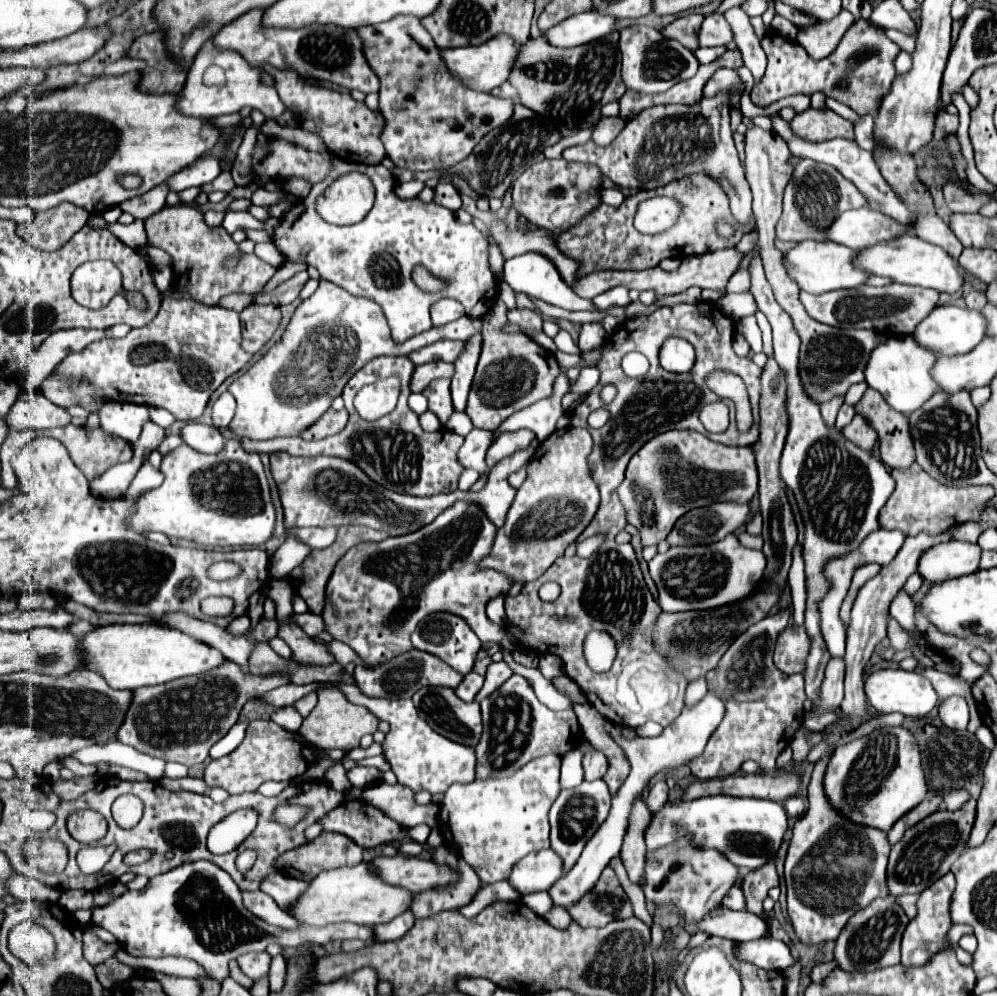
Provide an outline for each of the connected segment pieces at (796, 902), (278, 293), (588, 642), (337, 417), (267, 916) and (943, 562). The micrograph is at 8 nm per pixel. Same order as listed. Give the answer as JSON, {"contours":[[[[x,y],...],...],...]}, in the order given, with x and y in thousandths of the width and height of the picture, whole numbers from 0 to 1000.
{"contours":[[[[834,757],[817,765],[811,785],[811,811],[795,829],[789,863],[789,918],[795,936],[807,950],[838,944],[850,924],[878,902],[892,900],[890,861],[892,843],[882,831],[854,825],[834,809],[825,793],[825,779]]],[[[298,273],[294,279],[286,281],[284,285],[274,289],[272,293],[258,293],[258,295],[254,295],[254,303],[256,305],[270,305],[270,303],[274,303],[276,307],[292,305],[300,297],[300,293],[302,293],[302,289],[304,289],[304,285],[308,281],[310,281],[308,273]]],[[[593,633],[585,645],[585,657],[595,675],[609,675],[619,659],[619,649],[613,637]]],[[[328,412],[324,416],[324,420],[320,424],[316,424],[316,428],[312,428],[308,434],[302,436],[304,442],[322,442],[322,440],[328,440],[328,438],[334,438],[338,436],[340,432],[344,432],[344,428],[348,426],[348,412]]],[[[242,894],[242,902],[244,902],[244,910],[260,924],[274,928],[274,930],[288,932],[288,934],[298,932],[299,926],[296,926],[292,920],[288,920],[284,914],[280,914],[280,910],[272,904],[272,900],[264,898],[262,894],[258,894],[258,896]]],[[[942,544],[930,550],[924,560],[920,574],[926,584],[946,584],[952,580],[962,580],[974,576],[982,570],[984,550],[974,544]]]]}

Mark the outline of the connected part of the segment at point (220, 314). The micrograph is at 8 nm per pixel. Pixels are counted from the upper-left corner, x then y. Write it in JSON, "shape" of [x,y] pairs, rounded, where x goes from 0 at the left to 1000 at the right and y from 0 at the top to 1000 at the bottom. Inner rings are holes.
{"shape":[[[163,299],[161,309],[149,325],[141,329],[133,329],[125,339],[103,339],[95,345],[89,345],[87,351],[67,357],[59,367],[57,376],[71,380],[85,380],[99,394],[109,398],[109,402],[119,404],[133,404],[133,406],[149,406],[157,410],[170,412],[178,422],[198,422],[212,396],[224,386],[226,380],[240,373],[250,361],[252,355],[248,355],[242,347],[242,327],[240,327],[240,315],[236,311],[220,309],[220,307],[204,307],[200,303],[192,303],[186,299]]]}

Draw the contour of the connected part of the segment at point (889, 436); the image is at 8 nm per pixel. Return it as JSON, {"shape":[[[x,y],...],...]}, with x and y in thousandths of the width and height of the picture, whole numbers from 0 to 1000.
{"shape":[[[870,392],[858,414],[870,420],[882,438],[884,462],[892,470],[910,470],[918,464],[918,452],[912,436],[912,420],[896,412],[880,392]]]}

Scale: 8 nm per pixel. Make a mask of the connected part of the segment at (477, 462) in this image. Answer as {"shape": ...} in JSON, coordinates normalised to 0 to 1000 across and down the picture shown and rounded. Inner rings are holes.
{"shape":[[[474,430],[466,438],[466,446],[460,452],[460,464],[464,464],[466,470],[478,472],[482,478],[488,476],[488,466],[486,466],[486,454],[494,446],[496,434],[494,432],[484,432],[484,430]]]}

